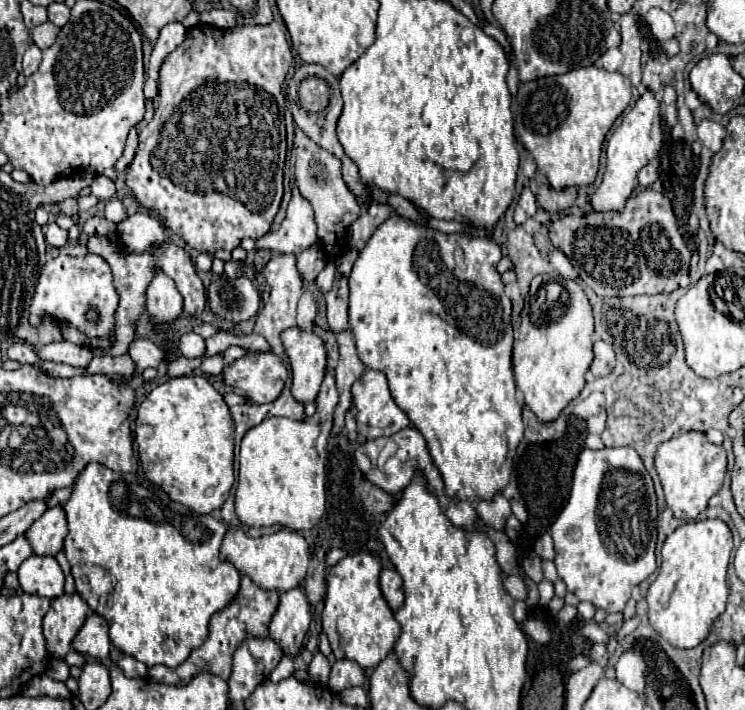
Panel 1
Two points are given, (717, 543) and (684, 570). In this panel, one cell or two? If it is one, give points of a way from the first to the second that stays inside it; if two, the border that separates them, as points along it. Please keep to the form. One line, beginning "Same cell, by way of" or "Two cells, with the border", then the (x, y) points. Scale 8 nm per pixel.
Same cell, by way of (691, 557)

